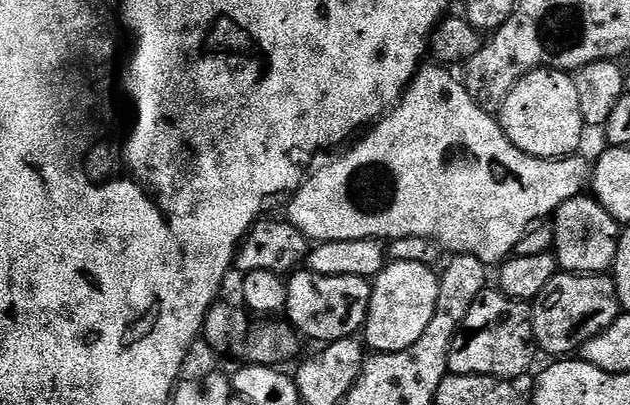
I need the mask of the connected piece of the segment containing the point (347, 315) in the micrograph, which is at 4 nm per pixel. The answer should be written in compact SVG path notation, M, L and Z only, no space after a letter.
M303 267L286 278L285 317L304 338L318 343L356 336L366 326L372 282L353 275L317 275Z

